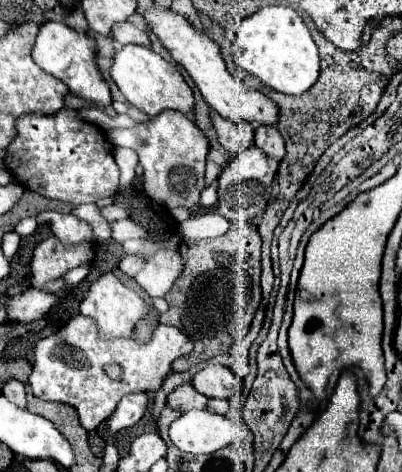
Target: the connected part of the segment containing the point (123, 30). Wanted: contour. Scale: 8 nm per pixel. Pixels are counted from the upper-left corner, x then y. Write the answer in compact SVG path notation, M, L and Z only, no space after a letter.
M120 22L116 24L116 28L112 28L112 38L126 46L126 44L140 44L140 46L150 46L150 38L146 32L140 32L138 28L134 28L130 22Z

